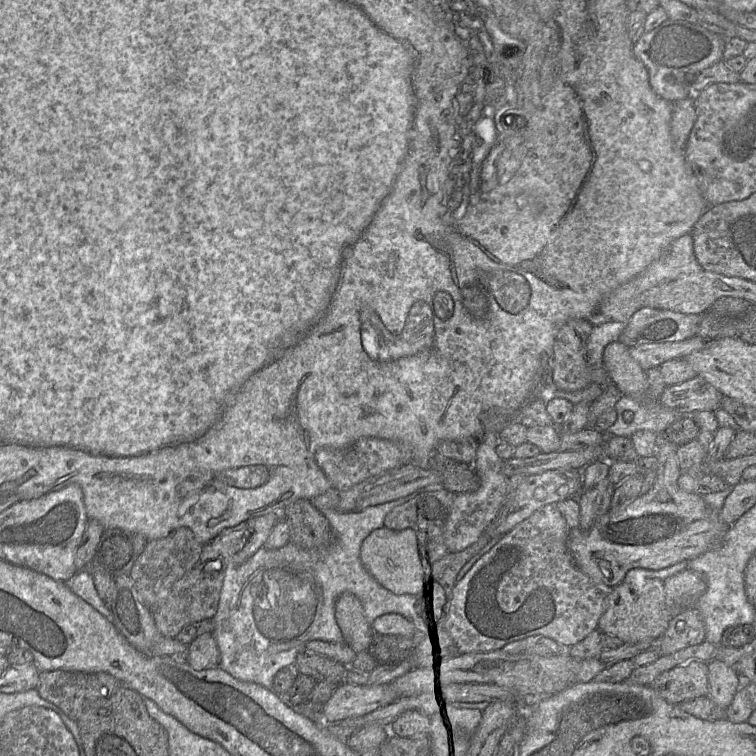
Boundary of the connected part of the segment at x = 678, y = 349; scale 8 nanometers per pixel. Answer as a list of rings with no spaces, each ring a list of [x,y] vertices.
[[[696,335],[681,342],[649,343],[629,347],[631,357],[648,371],[659,367],[662,363],[672,359],[684,359],[694,351],[701,349],[705,344]]]

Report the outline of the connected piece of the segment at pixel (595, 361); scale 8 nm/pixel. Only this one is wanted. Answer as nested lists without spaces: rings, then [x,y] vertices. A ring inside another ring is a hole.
[[[606,322],[593,326],[587,342],[587,361],[594,368],[603,366],[603,351],[605,347],[618,342],[625,324],[620,322]]]

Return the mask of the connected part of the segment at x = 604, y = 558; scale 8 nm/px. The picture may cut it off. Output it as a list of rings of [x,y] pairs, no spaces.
[[[657,435],[657,478],[651,489],[627,506],[611,509],[600,517],[589,530],[571,528],[567,547],[576,566],[593,580],[615,587],[621,584],[627,572],[633,568],[661,570],[682,561],[690,561],[717,547],[730,528],[723,523],[718,512],[713,511],[701,495],[688,493],[678,486],[681,468],[677,458],[678,446],[661,435]]]

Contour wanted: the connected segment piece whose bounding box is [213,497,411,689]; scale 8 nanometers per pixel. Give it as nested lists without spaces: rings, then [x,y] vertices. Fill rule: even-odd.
[[[404,497],[370,506],[359,512],[340,512],[333,508],[319,509],[329,521],[335,536],[334,542],[325,552],[305,550],[293,543],[276,550],[263,547],[244,564],[227,569],[218,610],[214,617],[213,635],[220,653],[218,667],[238,680],[254,682],[272,689],[276,674],[284,668],[293,666],[297,656],[305,651],[309,641],[322,640],[347,644],[337,624],[334,608],[337,598],[344,592],[353,594],[360,601],[369,623],[387,613],[406,617],[406,602],[410,602],[410,595],[398,595],[382,588],[362,565],[360,550],[369,533],[383,526],[386,515],[410,498]]]

